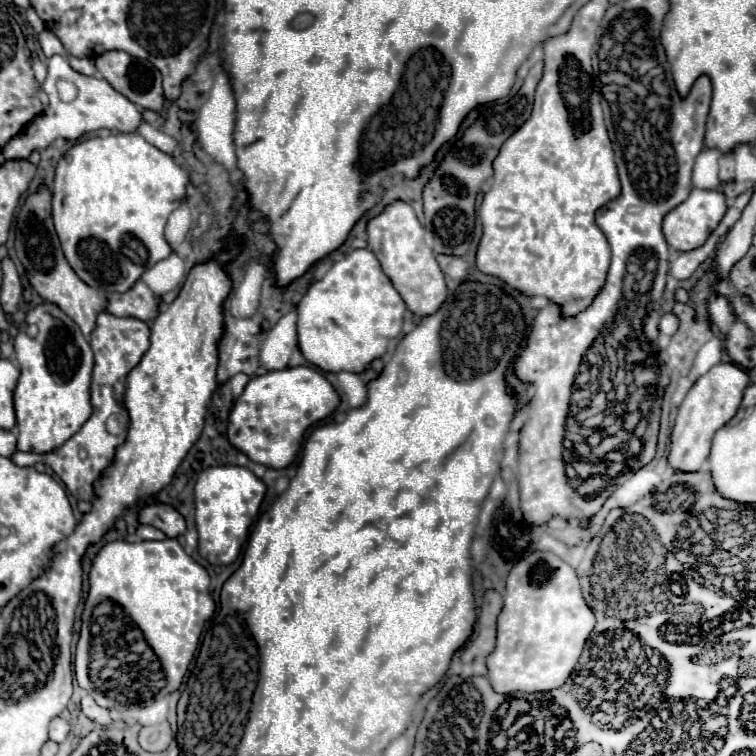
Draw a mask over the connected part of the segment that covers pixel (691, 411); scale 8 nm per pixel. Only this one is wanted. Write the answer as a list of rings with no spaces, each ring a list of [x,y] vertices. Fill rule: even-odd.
[[[734,364],[714,366],[708,374],[704,374],[692,386],[692,390],[688,392],[688,396],[684,398],[684,402],[678,410],[676,426],[674,426],[672,440],[670,440],[668,464],[676,472],[700,472],[704,468],[716,430],[720,430],[720,426],[726,426],[734,418],[734,414],[742,402],[742,394],[746,390],[746,386],[748,386],[746,370],[742,370]]]

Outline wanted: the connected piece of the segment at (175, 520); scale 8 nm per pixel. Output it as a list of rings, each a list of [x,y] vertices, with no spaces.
[[[162,504],[146,506],[138,512],[138,520],[142,524],[150,524],[150,526],[162,530],[168,538],[176,538],[186,532],[184,518],[178,512],[174,512],[170,506],[162,506]]]

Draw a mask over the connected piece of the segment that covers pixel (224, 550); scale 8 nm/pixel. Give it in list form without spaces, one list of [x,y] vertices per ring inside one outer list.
[[[216,466],[200,474],[196,482],[196,526],[198,526],[198,552],[210,564],[232,564],[242,544],[248,540],[250,526],[258,516],[260,504],[266,494],[266,484],[242,466]]]

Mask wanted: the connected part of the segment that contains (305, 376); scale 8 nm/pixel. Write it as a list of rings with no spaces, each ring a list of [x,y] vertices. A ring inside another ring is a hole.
[[[296,366],[254,376],[230,412],[228,440],[252,462],[268,468],[288,468],[310,426],[330,416],[340,404],[332,384],[310,366]]]

